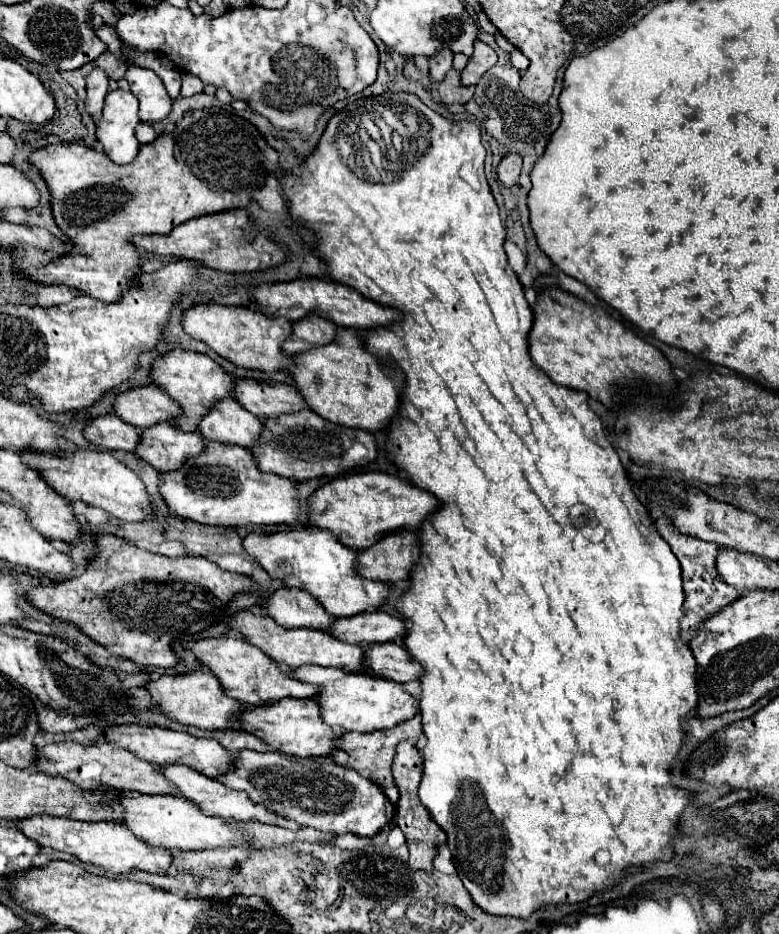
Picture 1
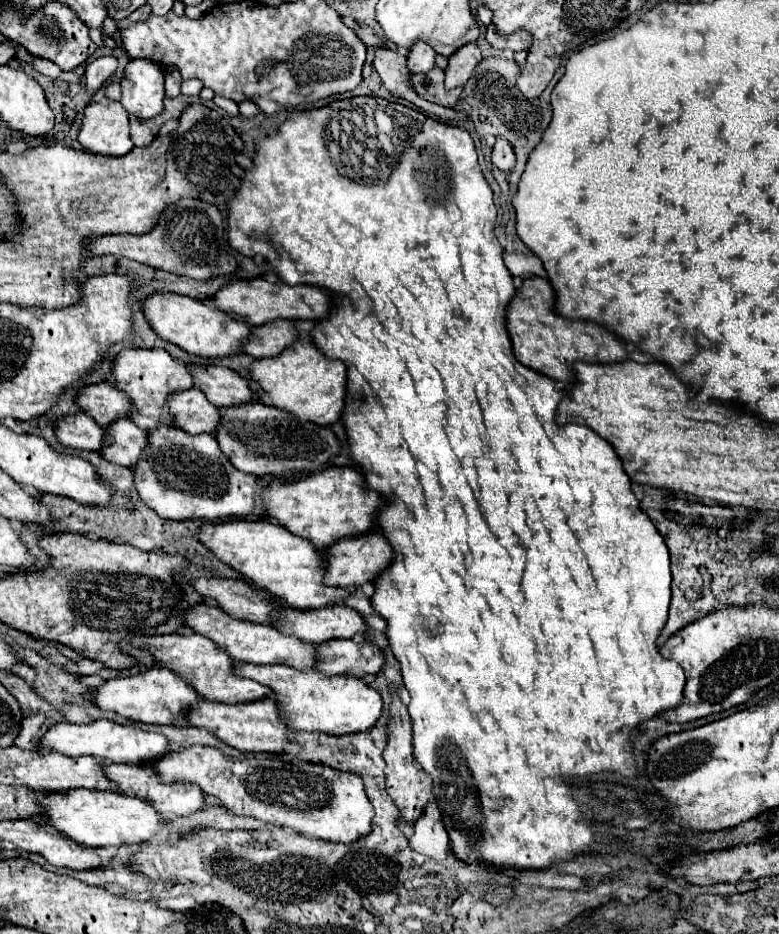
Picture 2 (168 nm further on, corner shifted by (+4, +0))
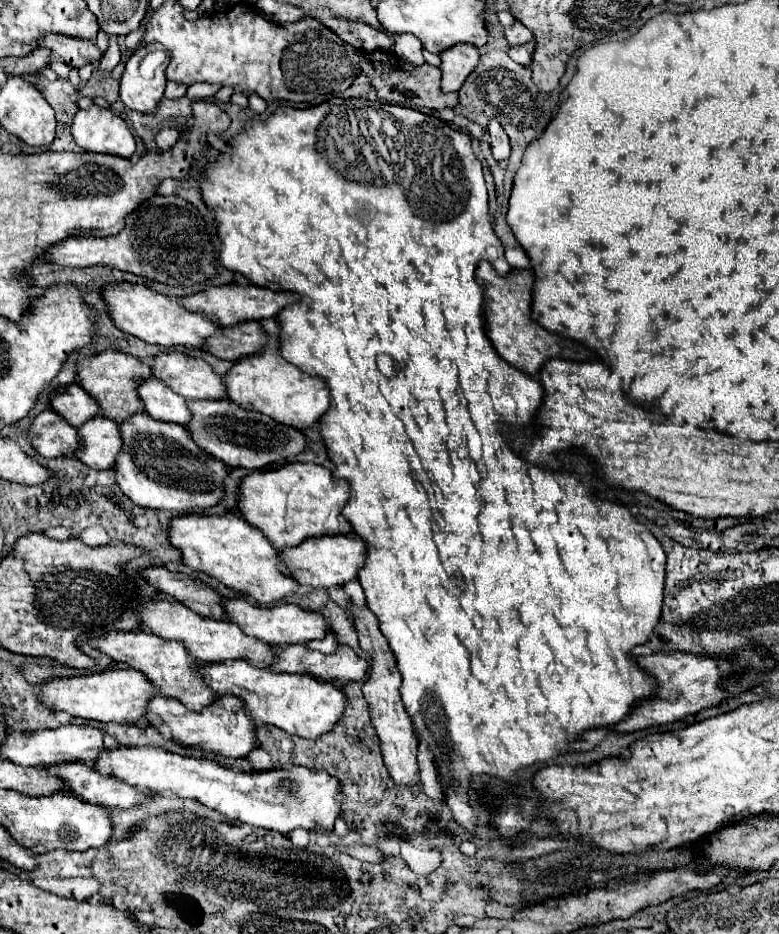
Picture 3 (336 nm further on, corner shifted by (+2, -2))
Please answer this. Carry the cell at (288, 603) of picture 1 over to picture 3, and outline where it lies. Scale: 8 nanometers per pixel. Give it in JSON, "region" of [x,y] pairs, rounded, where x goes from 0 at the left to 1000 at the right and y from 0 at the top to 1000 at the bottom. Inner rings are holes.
{"region":[[[199,606],[199,608],[186,608],[178,612],[181,619],[186,619],[199,632],[209,634],[212,638],[225,640],[227,645],[237,647],[240,651],[245,651],[248,655],[253,655],[255,660],[266,660],[266,662],[286,662],[289,655],[281,647],[284,638],[271,632],[268,627],[263,627],[255,621],[243,619],[240,615],[232,612],[220,612],[212,606]]]}

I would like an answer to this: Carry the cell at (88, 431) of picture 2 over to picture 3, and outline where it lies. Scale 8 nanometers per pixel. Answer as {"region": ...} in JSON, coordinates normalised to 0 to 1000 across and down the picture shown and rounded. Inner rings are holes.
{"region":[[[55,439],[50,445],[45,445],[35,467],[45,484],[55,490],[94,486],[101,478],[99,460],[65,439]]]}

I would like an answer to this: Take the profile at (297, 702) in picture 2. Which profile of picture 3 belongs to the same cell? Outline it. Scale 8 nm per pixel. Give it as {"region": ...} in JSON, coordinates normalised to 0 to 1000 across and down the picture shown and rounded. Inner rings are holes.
{"region":[[[294,707],[279,711],[253,713],[253,719],[263,722],[263,730],[279,743],[299,743],[309,747],[317,767],[327,775],[348,775],[374,788],[407,790],[422,784],[443,760],[443,743],[425,730],[404,728],[397,722],[363,722],[320,713],[312,707]]]}

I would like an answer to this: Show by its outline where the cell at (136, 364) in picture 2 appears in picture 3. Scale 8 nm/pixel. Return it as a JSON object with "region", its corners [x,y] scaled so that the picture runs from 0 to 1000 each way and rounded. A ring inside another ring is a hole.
{"region":[[[135,375],[130,379],[104,383],[99,388],[99,405],[104,415],[109,415],[109,420],[114,420],[125,428],[125,433],[130,433],[130,443],[153,454],[163,445],[173,441],[184,441],[184,433],[173,415],[178,411],[178,405],[194,405],[194,394],[171,381],[148,375]]]}

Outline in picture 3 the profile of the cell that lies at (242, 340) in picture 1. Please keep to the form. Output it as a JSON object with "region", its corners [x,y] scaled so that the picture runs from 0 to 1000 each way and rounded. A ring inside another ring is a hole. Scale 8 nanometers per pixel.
{"region":[[[166,302],[137,304],[132,308],[132,321],[148,351],[153,351],[160,358],[176,360],[191,368],[258,373],[263,368],[263,362],[281,355],[281,349],[273,347],[271,343],[253,338],[250,334],[240,334],[225,319],[209,317],[184,304],[166,304]]]}

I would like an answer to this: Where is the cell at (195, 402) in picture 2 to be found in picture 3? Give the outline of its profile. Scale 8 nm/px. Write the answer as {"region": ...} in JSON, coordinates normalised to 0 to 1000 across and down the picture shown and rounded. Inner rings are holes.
{"region":[[[181,407],[176,411],[176,422],[186,433],[186,441],[202,450],[240,454],[245,448],[240,439],[240,428],[225,422],[220,415],[214,415],[207,407]]]}

